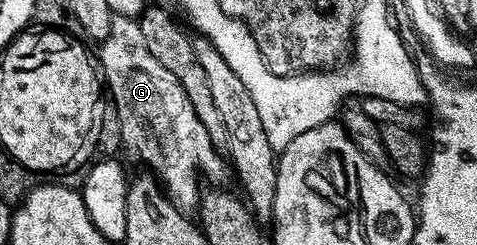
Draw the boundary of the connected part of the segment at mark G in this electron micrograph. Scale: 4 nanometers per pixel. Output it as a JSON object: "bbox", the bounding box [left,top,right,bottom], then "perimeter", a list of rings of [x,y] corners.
{"bbox":[98,16,220,210],"perimeter":[[[113,16],[109,35],[99,49],[98,65],[110,94],[111,108],[112,105],[116,108],[113,110],[120,124],[123,148],[137,153],[153,169],[149,170],[158,178],[177,209],[195,210],[202,192],[196,168],[205,165],[208,169],[216,169],[220,165],[220,157],[190,99],[186,99],[182,83],[178,83],[178,79],[174,79],[174,75],[170,75],[170,71],[166,71],[150,51],[146,51],[139,20]]]}

